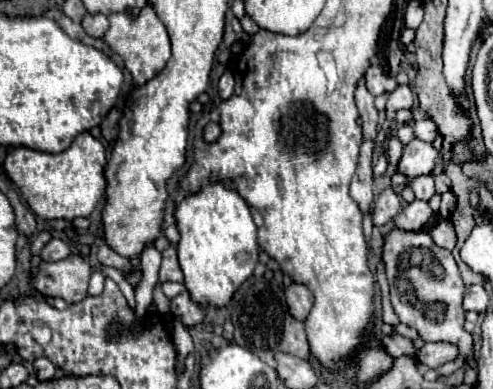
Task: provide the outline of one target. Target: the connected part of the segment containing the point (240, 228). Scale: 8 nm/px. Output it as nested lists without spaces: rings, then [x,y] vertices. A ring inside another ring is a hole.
[[[208,183],[200,193],[186,197],[176,209],[180,241],[176,245],[184,285],[194,303],[222,309],[230,303],[234,291],[252,275],[258,263],[256,225],[246,201],[220,183]]]

